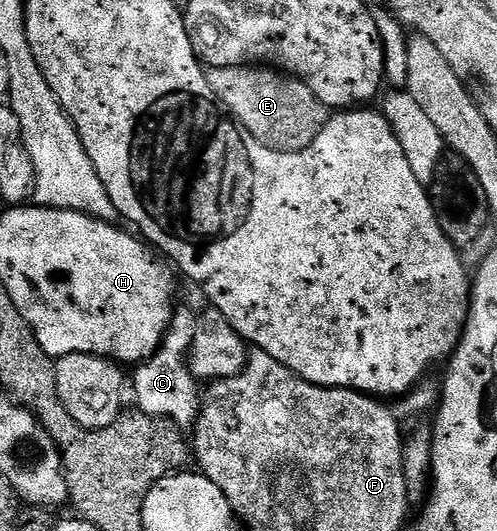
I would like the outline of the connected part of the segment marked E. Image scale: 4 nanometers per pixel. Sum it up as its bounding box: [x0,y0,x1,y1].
[205,66,329,153]

